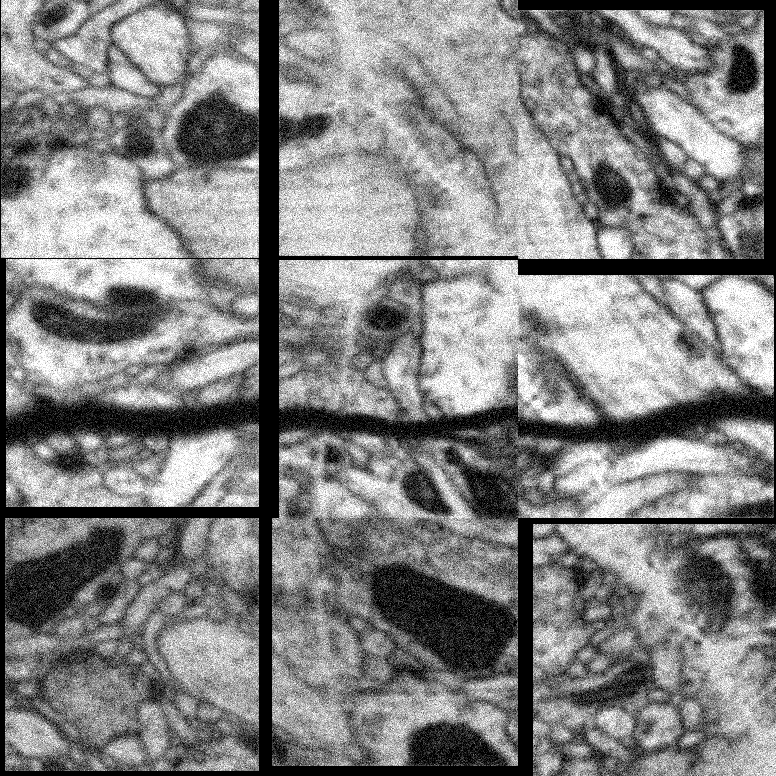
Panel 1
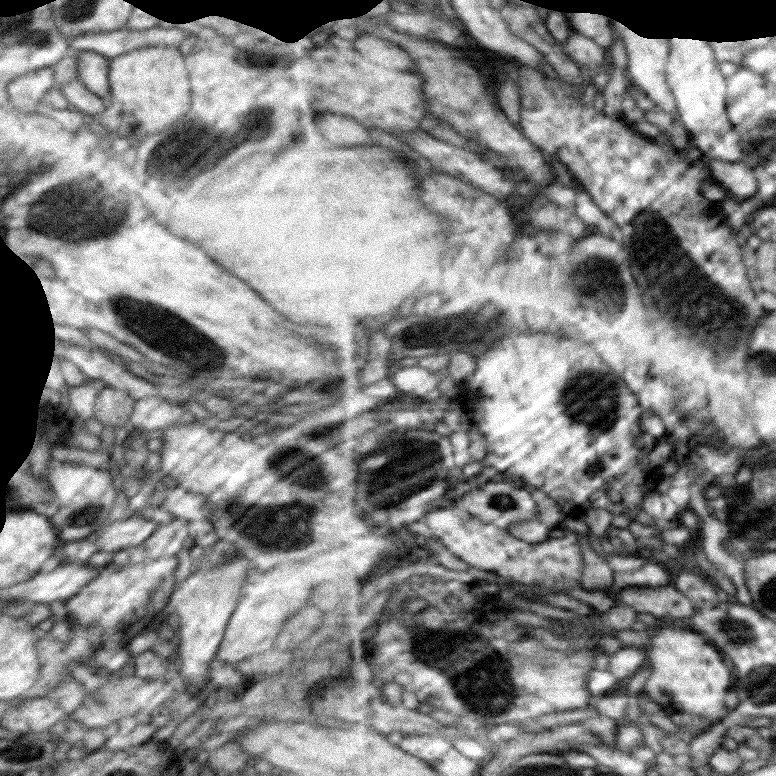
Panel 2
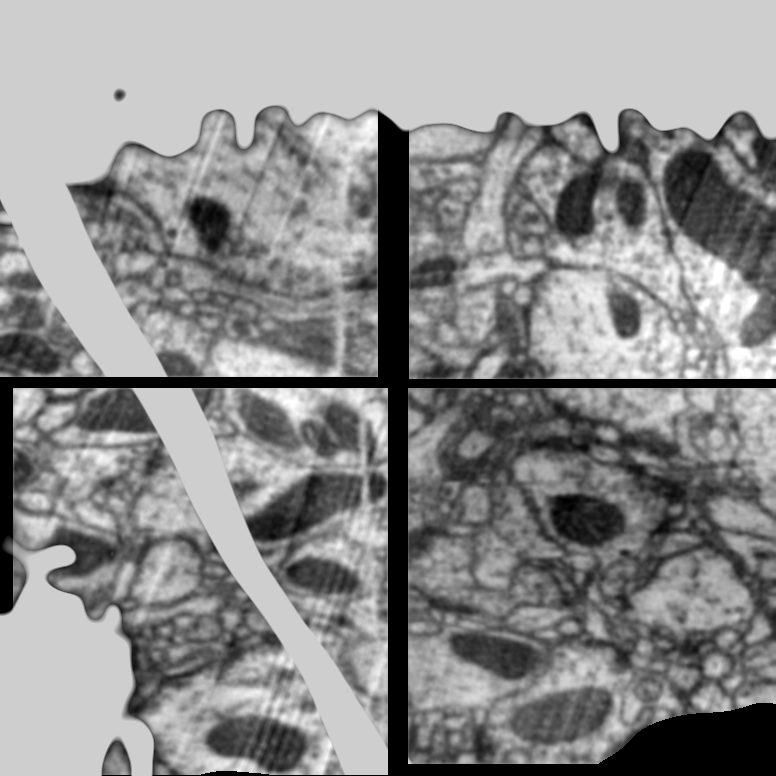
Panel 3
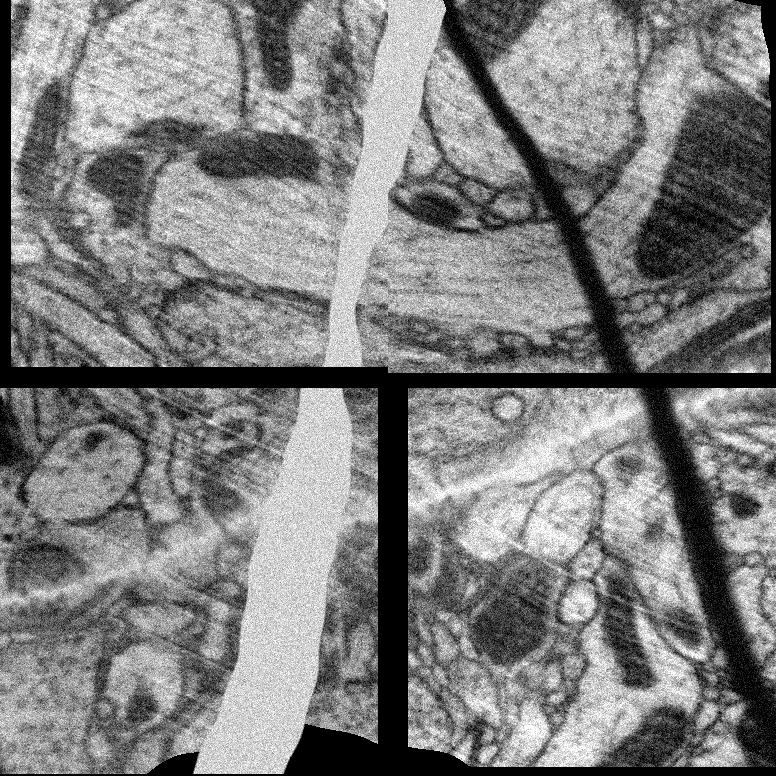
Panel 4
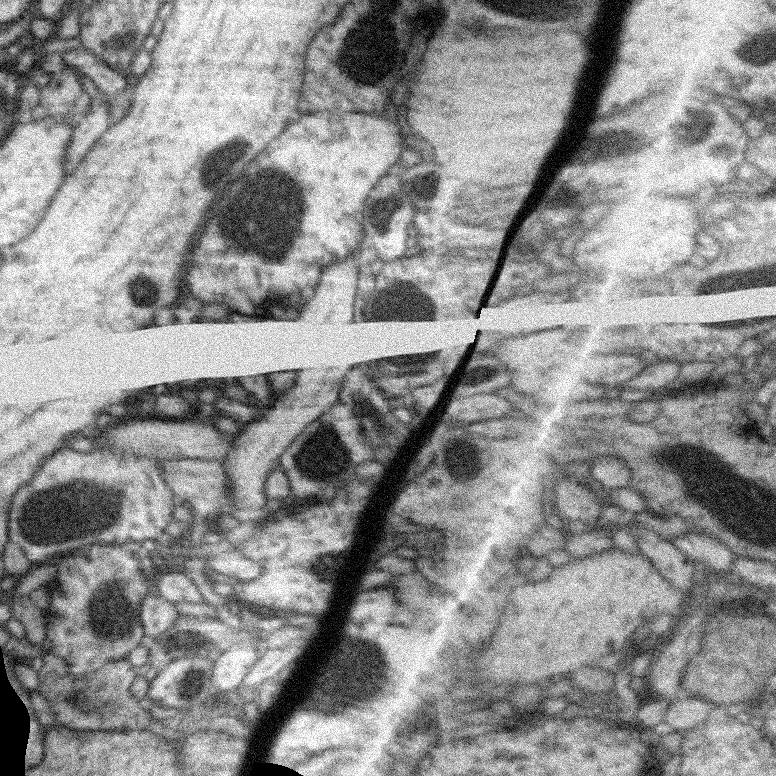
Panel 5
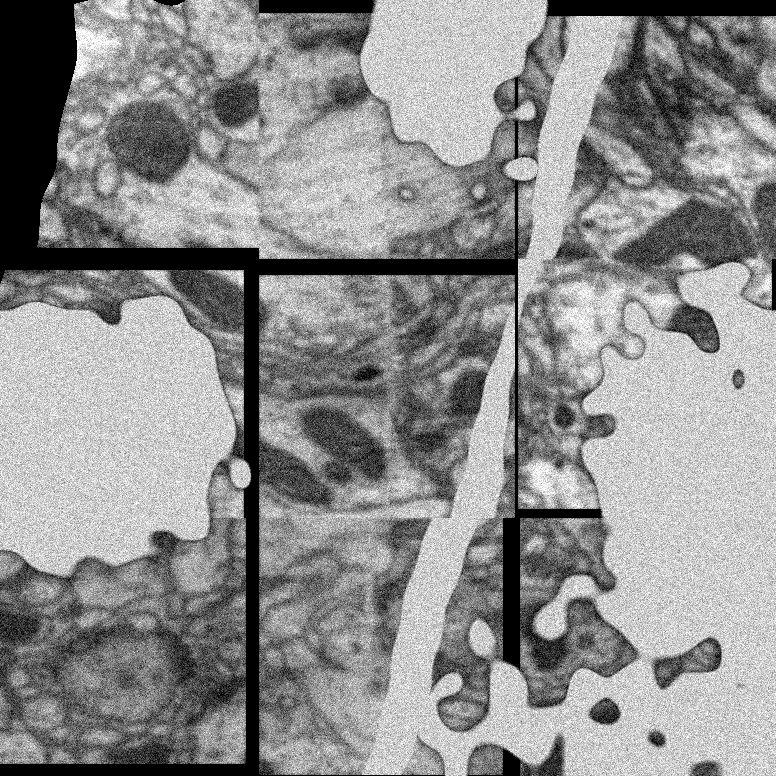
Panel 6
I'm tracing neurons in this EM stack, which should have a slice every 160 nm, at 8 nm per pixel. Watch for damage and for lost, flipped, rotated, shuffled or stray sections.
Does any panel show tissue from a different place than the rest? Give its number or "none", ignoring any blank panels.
4

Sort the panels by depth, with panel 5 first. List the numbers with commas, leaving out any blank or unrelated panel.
5, 1, 2, 6, 3

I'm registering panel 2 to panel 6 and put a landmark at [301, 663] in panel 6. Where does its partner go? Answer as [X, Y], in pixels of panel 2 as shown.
[291, 733]

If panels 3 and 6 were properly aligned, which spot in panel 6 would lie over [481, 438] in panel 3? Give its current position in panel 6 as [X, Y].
[538, 484]

